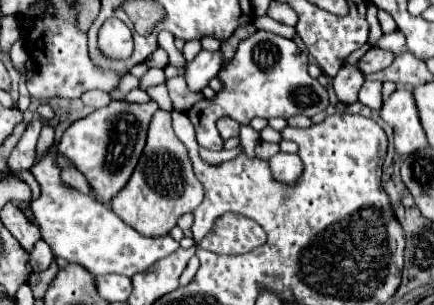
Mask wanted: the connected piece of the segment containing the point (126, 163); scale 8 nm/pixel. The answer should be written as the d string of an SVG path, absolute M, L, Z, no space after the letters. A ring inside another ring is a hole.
M111 101L111 105L97 109L91 115L75 121L63 133L63 139L57 147L87 177L87 181L95 189L97 201L107 205L129 181L129 177L141 157L141 151L145 147L149 121L157 109L159 107L155 101L147 101L147 103Z

